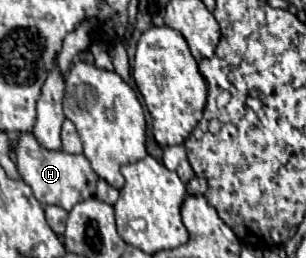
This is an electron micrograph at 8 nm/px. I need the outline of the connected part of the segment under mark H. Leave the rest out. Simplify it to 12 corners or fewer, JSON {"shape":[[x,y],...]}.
{"shape":[[20,134],[16,166],[42,206],[70,212],[96,196],[84,156]]}

